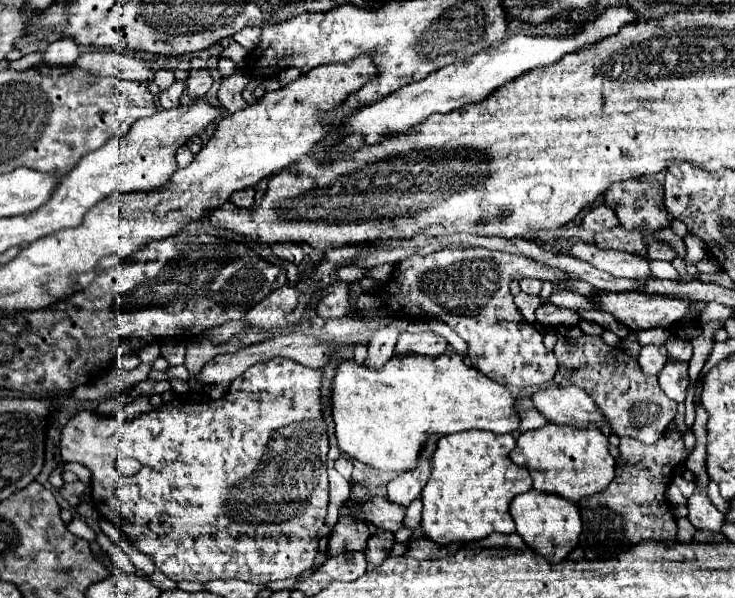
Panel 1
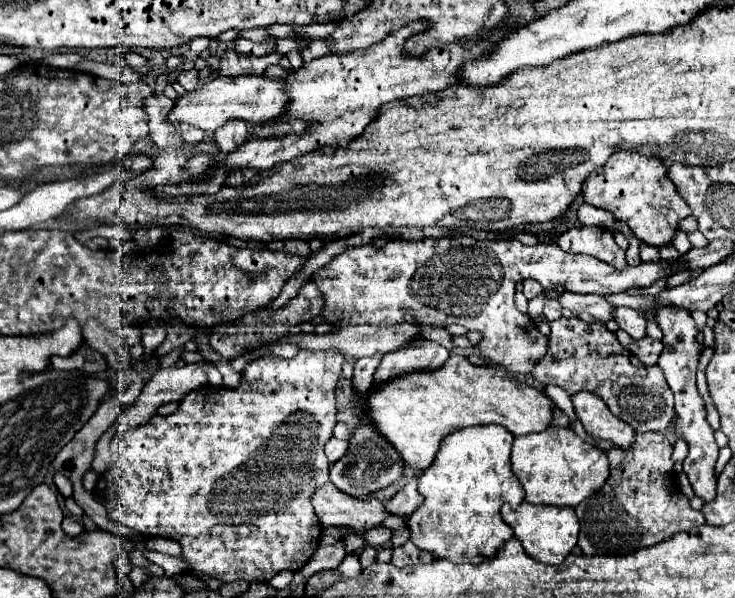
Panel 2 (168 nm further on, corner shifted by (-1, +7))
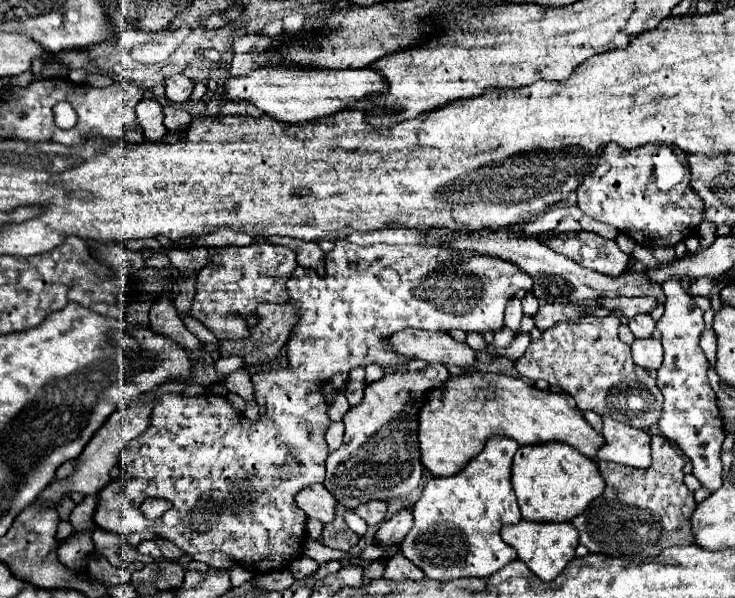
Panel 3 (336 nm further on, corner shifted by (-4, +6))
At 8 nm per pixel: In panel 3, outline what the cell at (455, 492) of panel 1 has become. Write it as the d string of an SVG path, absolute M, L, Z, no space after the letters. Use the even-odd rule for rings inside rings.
M492 437L492 441L486 443L482 453L474 457L460 473L452 477L432 477L426 483L422 497L412 507L414 527L408 531L408 535L402 541L402 555L410 559L416 567L420 567L428 579L434 581L454 581L460 577L482 579L494 575L498 569L518 559L516 551L512 551L510 545L506 545L500 537L500 529L506 523L516 523L522 519L510 483L510 467L518 448L518 443L513 439Z

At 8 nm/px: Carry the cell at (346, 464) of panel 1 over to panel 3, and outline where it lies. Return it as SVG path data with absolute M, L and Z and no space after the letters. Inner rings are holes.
M330 423L328 425L324 437L326 437L326 443L328 443L328 449L330 451L336 451L340 447L342 435L344 435L344 425L342 423Z

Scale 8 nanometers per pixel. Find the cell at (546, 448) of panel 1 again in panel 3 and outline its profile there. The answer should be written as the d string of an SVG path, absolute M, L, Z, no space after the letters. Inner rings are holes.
M548 443L520 447L512 465L512 489L518 497L522 519L526 521L572 521L604 491L604 479L596 463L570 445Z

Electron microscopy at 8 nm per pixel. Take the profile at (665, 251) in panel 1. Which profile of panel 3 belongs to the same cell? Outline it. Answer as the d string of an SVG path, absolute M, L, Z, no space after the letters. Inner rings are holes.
M608 145L598 159L592 173L584 177L576 189L578 207L592 219L600 223L614 225L620 233L626 233L642 247L674 247L676 243L690 237L702 223L704 203L690 187L688 155L676 145L642 145L640 149L618 149L618 145Z

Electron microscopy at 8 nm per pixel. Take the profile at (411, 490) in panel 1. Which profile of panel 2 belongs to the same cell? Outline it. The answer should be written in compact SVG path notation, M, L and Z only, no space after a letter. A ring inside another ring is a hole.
M413 476L413 478L405 484L403 490L399 490L393 498L389 498L389 500L385 502L385 508L387 508L389 512L393 512L393 514L399 514L399 516L409 516L409 514L413 514L413 512L417 510L417 506L421 504L421 500L423 500L423 496L421 496L419 490L417 490L417 484L419 484L419 480L417 480L417 476Z

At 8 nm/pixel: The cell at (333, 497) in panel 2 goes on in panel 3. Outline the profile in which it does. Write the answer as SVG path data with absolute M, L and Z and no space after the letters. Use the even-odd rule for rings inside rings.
M314 483L304 487L300 493L296 493L296 505L310 517L310 519L320 519L324 525L334 519L334 507L336 501L334 497L326 491L322 483Z

